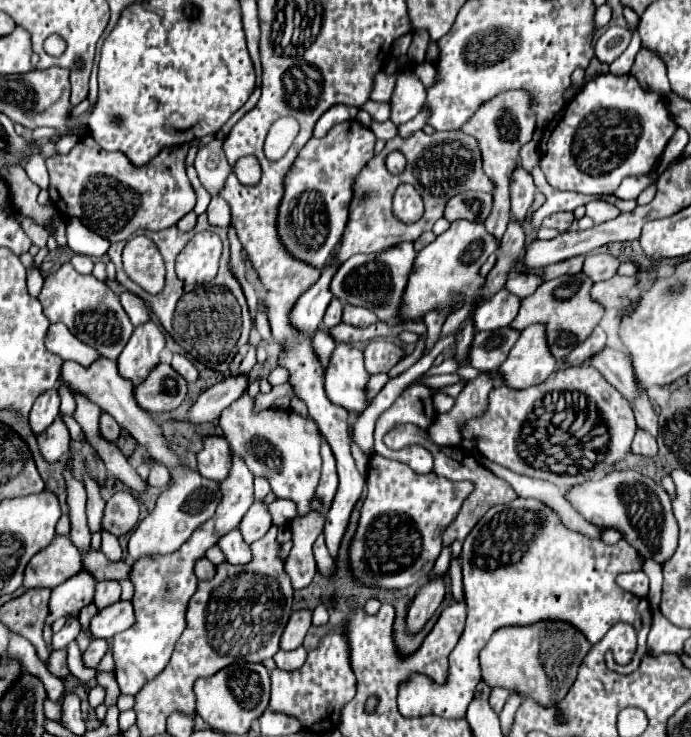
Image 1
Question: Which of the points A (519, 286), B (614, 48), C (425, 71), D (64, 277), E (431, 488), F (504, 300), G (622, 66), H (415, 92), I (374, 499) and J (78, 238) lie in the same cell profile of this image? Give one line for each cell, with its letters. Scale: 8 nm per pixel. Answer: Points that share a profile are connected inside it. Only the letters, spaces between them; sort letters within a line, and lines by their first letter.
A
B
C
D
E I
F
G
H
J

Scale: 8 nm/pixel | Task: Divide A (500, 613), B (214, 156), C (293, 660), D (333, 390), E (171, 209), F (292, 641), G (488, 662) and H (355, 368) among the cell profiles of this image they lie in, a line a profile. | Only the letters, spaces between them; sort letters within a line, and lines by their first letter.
A
B
C
D H
E
F
G

